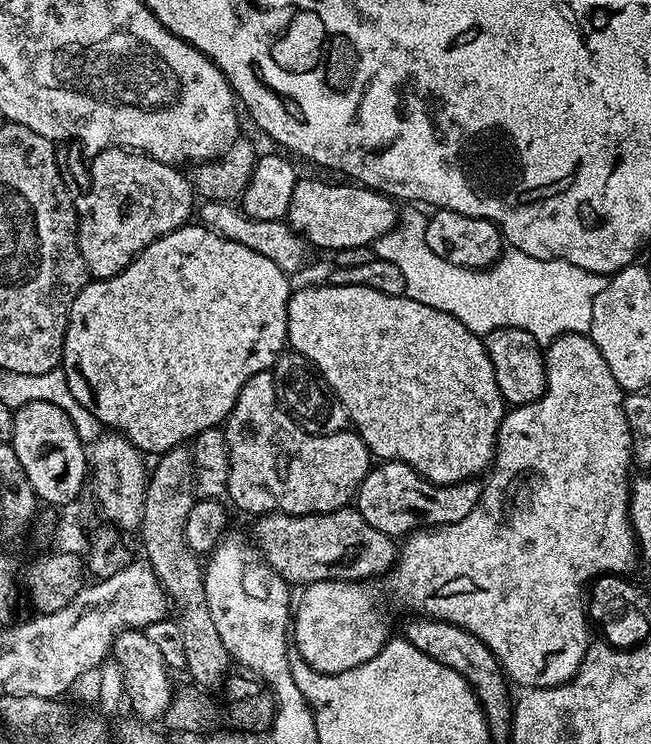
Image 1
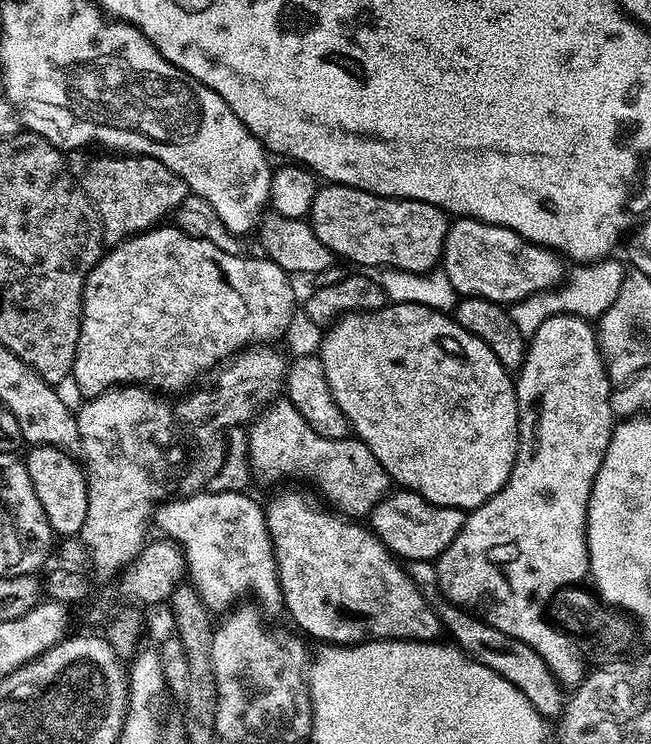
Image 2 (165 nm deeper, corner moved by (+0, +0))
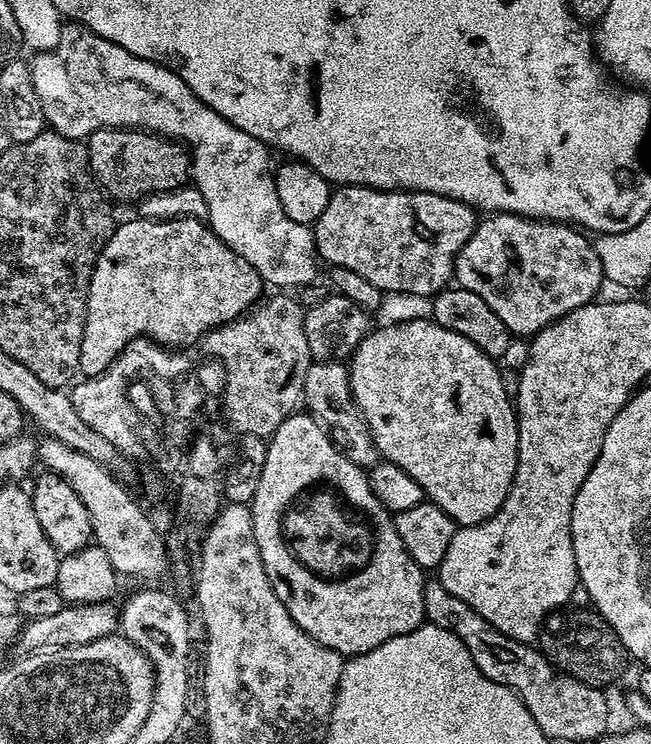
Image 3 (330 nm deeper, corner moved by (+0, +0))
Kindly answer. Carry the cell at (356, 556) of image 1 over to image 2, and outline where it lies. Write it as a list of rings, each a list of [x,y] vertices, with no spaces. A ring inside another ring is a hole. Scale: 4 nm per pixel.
[[[409,560],[406,571],[424,601],[435,610],[443,631],[452,635],[450,640],[455,647],[467,654],[471,660],[477,660],[482,666],[494,670],[494,674],[502,674],[506,682],[518,686],[518,690],[522,690],[522,694],[530,698],[530,706],[534,706],[534,710],[538,710],[541,716],[559,717],[566,703],[565,689],[560,687],[550,674],[546,662],[542,662],[542,658],[533,648],[526,646],[526,642],[518,642],[518,638],[510,638],[510,634],[502,634],[502,630],[495,628],[487,619],[479,620],[478,617],[468,613],[467,607],[454,604],[447,599],[440,591],[440,579],[433,561]]]

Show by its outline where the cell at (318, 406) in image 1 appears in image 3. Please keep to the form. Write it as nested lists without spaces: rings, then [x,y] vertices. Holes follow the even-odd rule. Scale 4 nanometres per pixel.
[[[318,360],[309,364],[306,370],[302,404],[307,415],[316,419],[317,424],[328,433],[332,443],[342,454],[346,454],[346,458],[350,458],[350,462],[367,470],[381,459],[380,451],[376,449],[372,437],[372,430],[352,397],[347,363],[338,360]]]

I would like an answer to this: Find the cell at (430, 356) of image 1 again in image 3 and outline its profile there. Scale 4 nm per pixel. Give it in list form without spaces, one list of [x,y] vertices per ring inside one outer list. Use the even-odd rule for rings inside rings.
[[[431,318],[425,320],[404,320],[401,324],[388,324],[385,328],[373,327],[368,333],[368,337],[358,345],[355,352],[350,357],[348,373],[350,374],[350,386],[352,387],[352,397],[356,400],[357,406],[362,410],[369,428],[372,430],[372,437],[376,443],[376,449],[380,451],[381,457],[387,463],[394,466],[402,466],[418,486],[422,486],[425,497],[431,503],[436,504],[447,514],[449,518],[455,520],[457,525],[477,524],[486,518],[490,518],[506,502],[506,494],[512,485],[514,470],[516,469],[516,459],[518,458],[518,426],[516,425],[516,410],[513,397],[504,389],[504,380],[500,377],[500,372],[496,369],[497,361],[491,356],[487,356],[470,338],[462,338],[454,330],[446,330],[446,326],[438,326]]]

